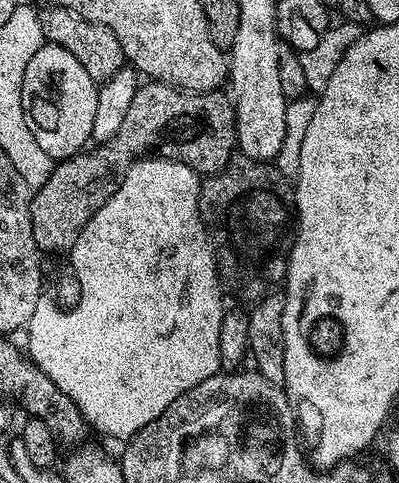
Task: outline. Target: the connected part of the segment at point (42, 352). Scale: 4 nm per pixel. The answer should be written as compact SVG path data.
M145 156L133 162L131 168L124 173L124 179L120 181L120 187L114 192L114 196L110 196L110 200L106 200L106 204L102 204L102 208L98 208L94 216L90 216L86 228L82 228L78 240L71 248L70 259L72 258L73 270L71 273L76 283L80 285L80 298L76 301L76 305L71 308L61 308L51 297L44 296L34 308L34 316L30 316L26 327L28 358L78 406L81 416L93 431L101 430L112 438L120 438L119 440L133 438L178 396L202 384L202 380L210 380L210 376L221 373L219 328L226 311L226 304L220 299L222 283L220 275L216 273L216 258L212 255L208 231L204 229L200 201L201 181L201 175L194 173L186 164L169 158Z

